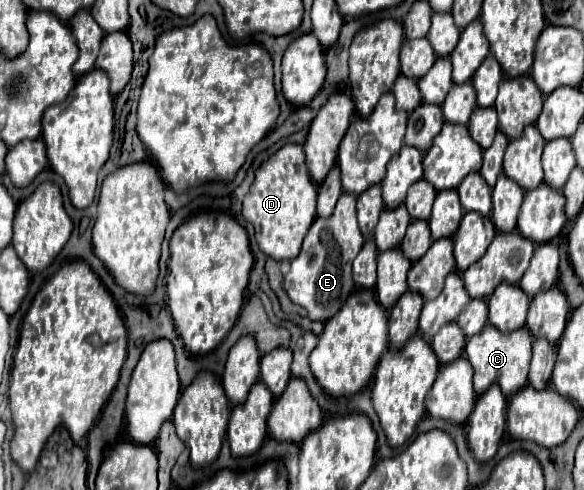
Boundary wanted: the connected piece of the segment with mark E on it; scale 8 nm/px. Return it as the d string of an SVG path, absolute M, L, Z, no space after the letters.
M344 192L330 216L316 218L302 244L302 252L284 268L284 290L294 304L308 310L312 320L326 322L354 290L352 262L364 244L364 236L354 218L354 202L356 196Z

